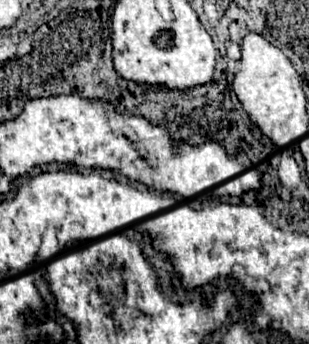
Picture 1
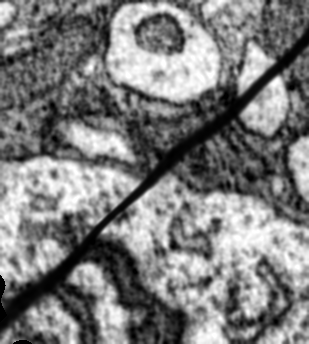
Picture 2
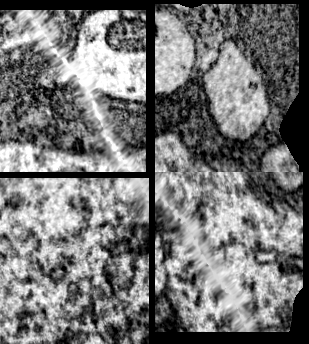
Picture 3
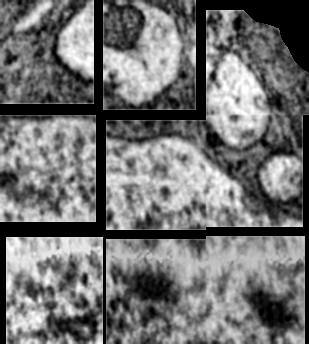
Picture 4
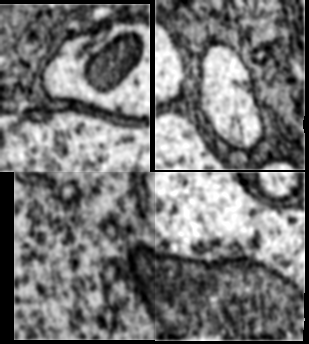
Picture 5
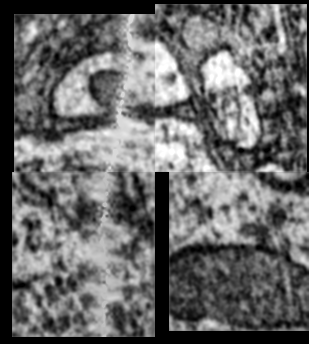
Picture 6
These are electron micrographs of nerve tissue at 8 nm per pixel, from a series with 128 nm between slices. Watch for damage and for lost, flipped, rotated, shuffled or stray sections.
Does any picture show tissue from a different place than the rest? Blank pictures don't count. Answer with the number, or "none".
none

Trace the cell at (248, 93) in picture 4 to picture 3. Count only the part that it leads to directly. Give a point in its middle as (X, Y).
(238, 100)

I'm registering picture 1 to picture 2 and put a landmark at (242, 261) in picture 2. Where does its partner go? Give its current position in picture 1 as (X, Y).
(246, 261)

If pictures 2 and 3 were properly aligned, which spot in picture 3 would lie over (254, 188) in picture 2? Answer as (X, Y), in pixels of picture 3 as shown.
(246, 175)

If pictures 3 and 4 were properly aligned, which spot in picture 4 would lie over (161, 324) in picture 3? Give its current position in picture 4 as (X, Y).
(178, 341)

